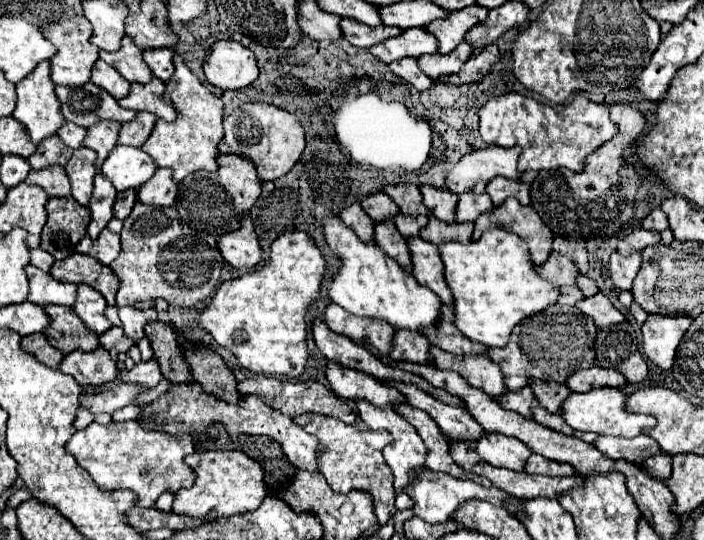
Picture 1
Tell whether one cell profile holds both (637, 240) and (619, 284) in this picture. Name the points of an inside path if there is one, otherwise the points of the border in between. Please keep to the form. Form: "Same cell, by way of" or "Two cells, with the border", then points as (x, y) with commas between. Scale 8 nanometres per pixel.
Two cells, with the border (618, 250), (623, 256), (626, 257), (629, 257), (630, 255), (632, 255), (632, 253), (641, 253)

